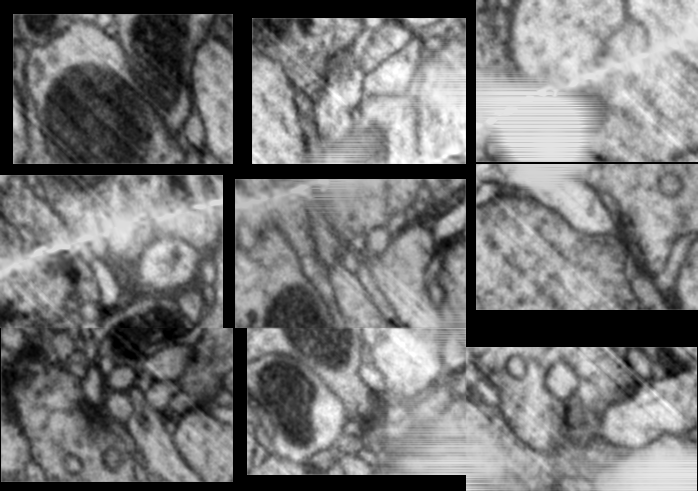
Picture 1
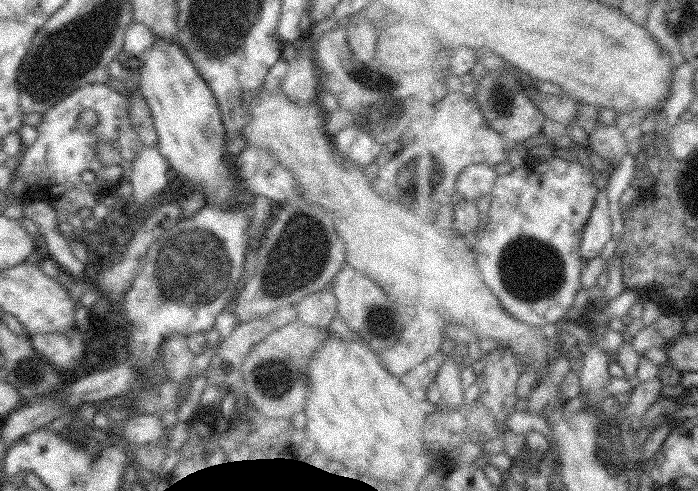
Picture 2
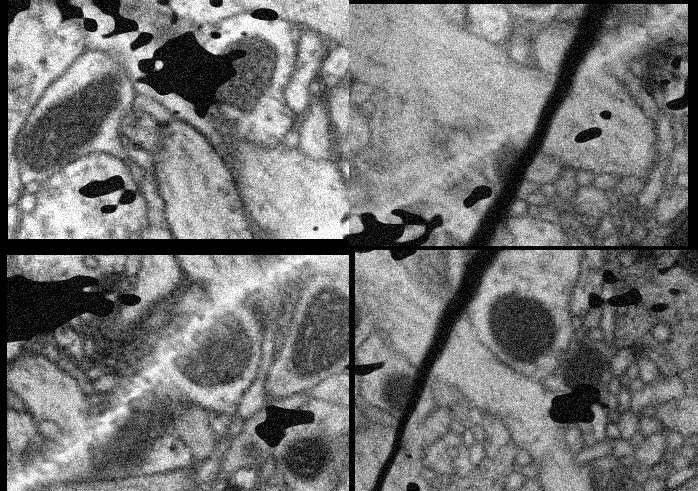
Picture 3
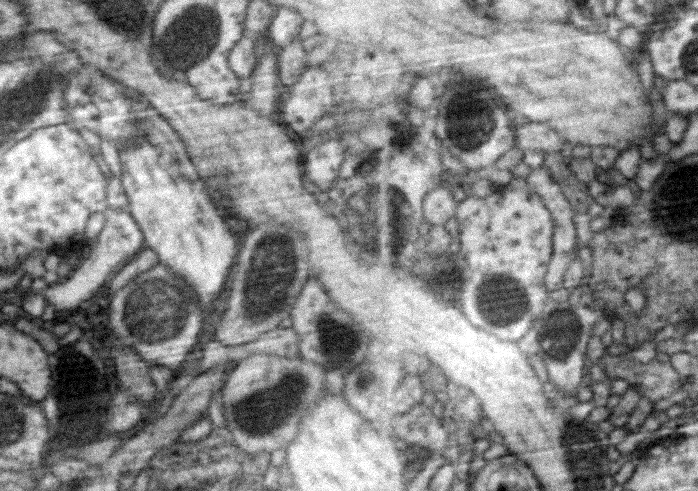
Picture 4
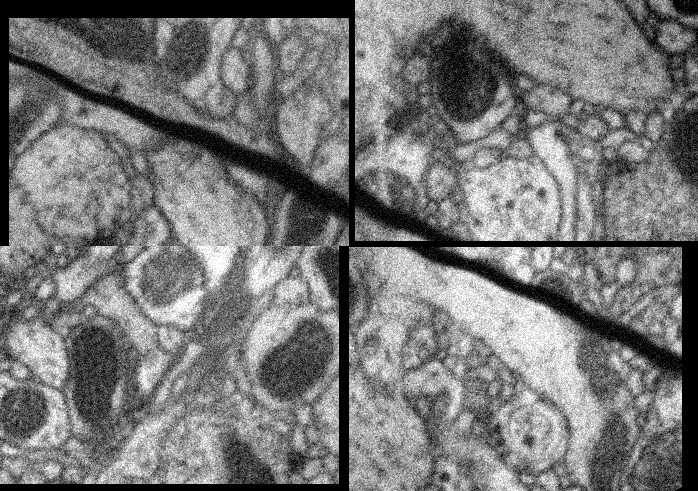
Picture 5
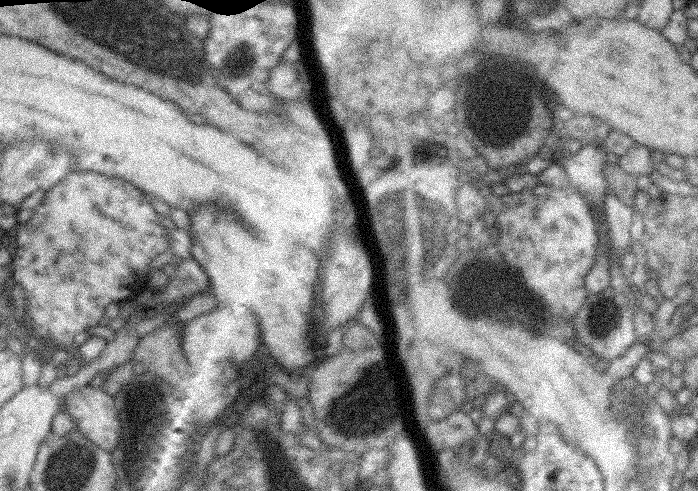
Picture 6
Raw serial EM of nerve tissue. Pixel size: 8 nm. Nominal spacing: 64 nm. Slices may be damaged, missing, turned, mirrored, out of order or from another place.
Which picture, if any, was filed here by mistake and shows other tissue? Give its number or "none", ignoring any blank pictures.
1

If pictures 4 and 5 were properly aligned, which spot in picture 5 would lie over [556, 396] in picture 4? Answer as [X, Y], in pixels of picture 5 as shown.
[569, 328]

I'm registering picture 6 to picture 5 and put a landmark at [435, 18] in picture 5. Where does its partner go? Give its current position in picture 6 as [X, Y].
[459, 50]

